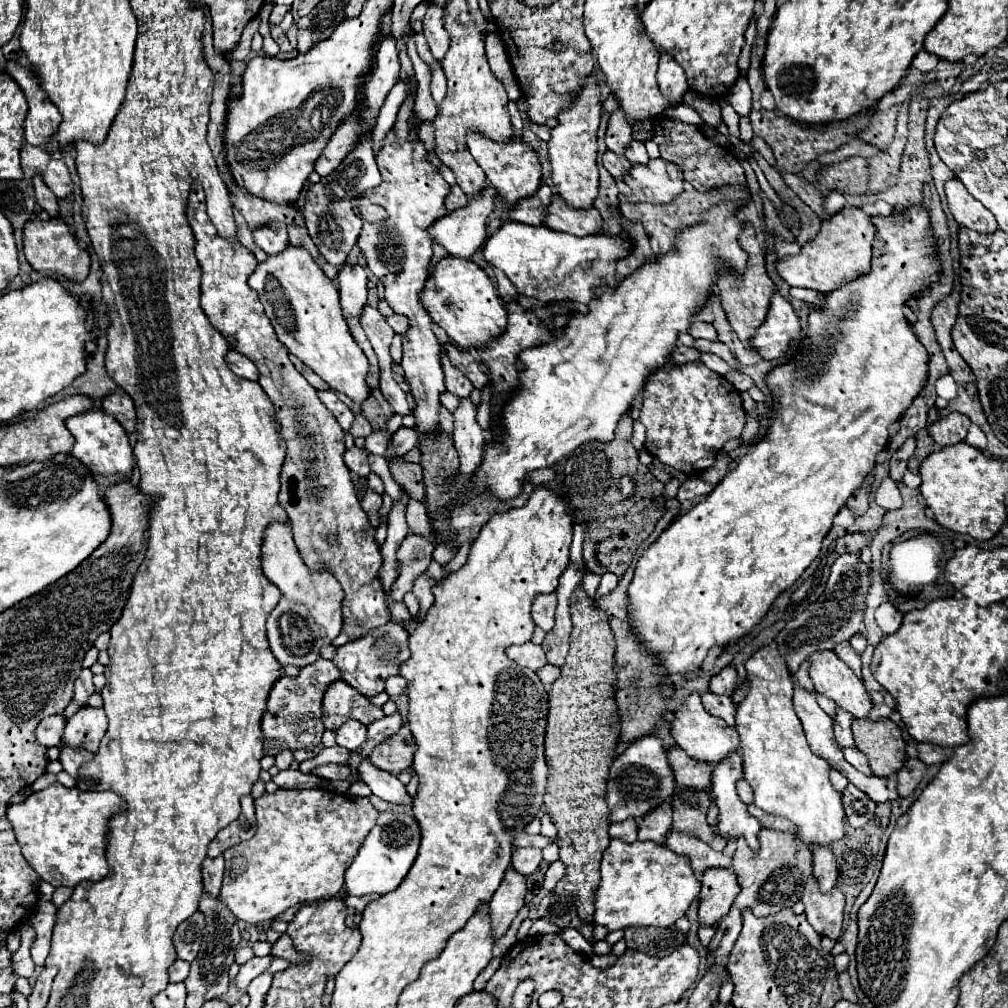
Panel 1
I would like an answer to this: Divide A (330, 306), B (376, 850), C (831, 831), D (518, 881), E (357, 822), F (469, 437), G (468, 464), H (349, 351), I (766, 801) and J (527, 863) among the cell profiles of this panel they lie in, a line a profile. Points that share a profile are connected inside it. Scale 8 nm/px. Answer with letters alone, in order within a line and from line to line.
A H
B
C I
D
E
F G
J

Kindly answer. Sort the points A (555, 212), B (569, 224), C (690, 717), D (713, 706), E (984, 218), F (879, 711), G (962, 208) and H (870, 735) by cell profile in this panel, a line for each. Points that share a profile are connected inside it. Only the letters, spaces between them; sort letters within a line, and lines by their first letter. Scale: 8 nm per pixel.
A B
C
D
E G
F
H

